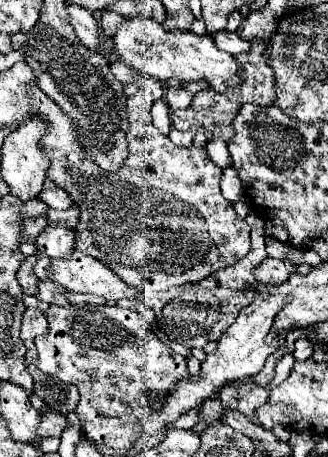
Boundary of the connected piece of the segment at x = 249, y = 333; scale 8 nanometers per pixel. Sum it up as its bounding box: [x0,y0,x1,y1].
[141,295,289,437]

